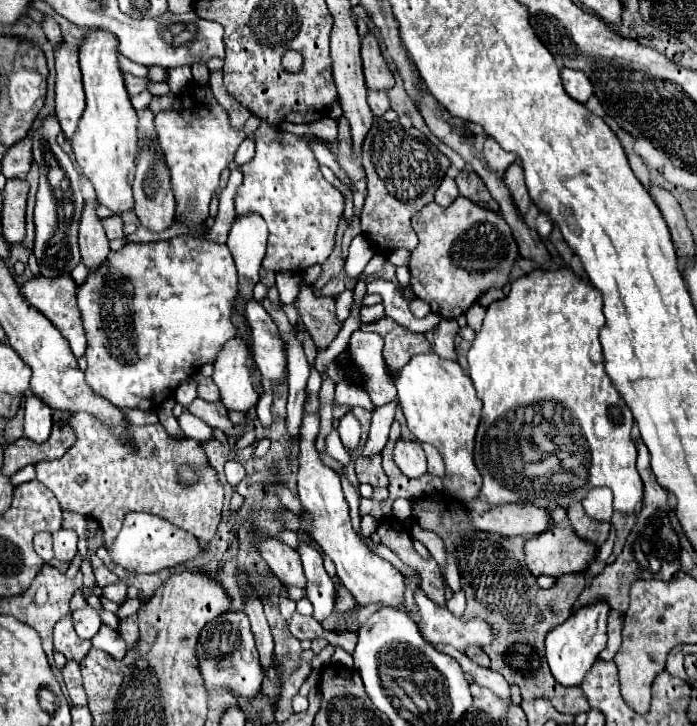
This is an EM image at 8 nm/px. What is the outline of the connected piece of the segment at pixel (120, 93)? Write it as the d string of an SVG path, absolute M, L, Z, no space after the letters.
M87 30L79 46L79 68L83 72L83 86L87 106L73 136L73 152L97 192L99 204L121 214L133 208L131 182L135 178L137 154L137 114L125 90L123 72L119 68L117 38L105 30Z

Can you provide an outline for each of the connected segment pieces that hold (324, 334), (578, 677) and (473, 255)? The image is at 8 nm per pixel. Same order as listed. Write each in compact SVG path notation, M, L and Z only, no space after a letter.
M301 280L299 294L297 294L293 304L297 308L299 318L305 322L307 330L313 334L317 348L325 350L341 328L341 324L335 320L335 314L333 314L335 300L313 296L311 284Z
M605 602L585 606L547 634L545 656L547 656L553 678L561 686L565 686L565 688L579 686L581 680L585 678L585 674L589 672L589 668L593 666L593 662L597 660L599 652L605 648L605 644L607 644L607 632L605 632L607 612L609 612L609 606Z
M459 196L447 208L437 206L435 202L427 204L413 216L411 224L419 244L411 252L411 280L407 290L415 298L429 302L431 310L441 318L457 318L465 314L487 288L505 286L519 252L511 228L501 214L485 210L469 198Z

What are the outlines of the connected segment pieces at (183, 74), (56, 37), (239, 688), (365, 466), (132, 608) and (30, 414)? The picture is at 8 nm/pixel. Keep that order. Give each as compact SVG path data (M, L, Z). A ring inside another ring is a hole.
M181 66L181 68L175 68L175 70L169 70L167 84L169 84L169 88L171 88L173 94L179 94L181 90L185 90L192 81L192 72L187 66Z
M47 16L47 18L45 18L45 22L43 22L43 30L45 30L45 34L47 34L47 40L49 40L55 48L63 42L61 28L59 28L59 24L57 24L51 16Z
M227 612L205 624L199 634L195 654L207 694L229 692L239 698L253 698L261 694L263 670L259 664L259 654L255 648L249 618L245 618L243 612Z
M381 456L357 458L355 460L355 472L357 472L359 484L367 482L373 488L385 486L385 474L383 474L383 468L381 468Z
M138 598L127 599L126 602L119 608L116 615L123 620L133 614L137 613L140 602Z
M33 394L25 400L25 438L41 444L51 434L51 408Z

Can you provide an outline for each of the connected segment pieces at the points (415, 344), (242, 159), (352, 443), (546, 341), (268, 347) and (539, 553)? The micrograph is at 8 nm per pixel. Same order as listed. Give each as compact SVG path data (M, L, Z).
M381 318L377 322L371 322L367 326L361 326L367 332L377 332L383 340L383 358L389 366L391 374L395 374L399 368L403 368L413 354L425 354L431 350L429 340L425 334L415 334L403 326L399 326L393 318Z
M245 138L245 142L241 142L241 146L239 146L237 154L235 154L235 162L239 166L243 166L245 162L249 162L253 158L253 154L255 154L255 142L251 138Z
M353 412L345 414L345 418L339 420L337 428L339 428L339 434L341 434L345 448L357 448L359 446L359 442L361 442L361 422L357 420L357 416Z
M559 268L559 270L535 270L527 276L517 278L511 284L511 292L503 300L495 300L487 306L487 314L483 320L481 330L475 334L475 340L471 342L471 348L467 352L467 362L469 362L469 376L473 380L473 386L477 390L477 396L483 402L483 414L475 438L475 464L477 470L483 476L483 486L479 490L479 498L485 500L491 506L499 504L531 504L531 506L541 506L547 510L553 510L557 506L569 508L585 498L585 494L591 488L597 486L607 486L613 490L613 510L621 512L625 516L633 514L637 506L643 500L643 482L637 472L637 448L631 440L631 428L633 428L633 414L629 406L621 400L619 392L615 390L613 382L609 380L605 366L603 366L603 348L599 344L599 330L603 328L603 300L597 288L593 288L585 280L577 280L573 276L571 268Z
M247 300L243 304L243 314L249 326L253 358L263 378L269 378L271 382L283 380L285 350L283 342L277 336L277 324L269 316L269 312L255 300Z
M567 520L557 528L549 528L543 534L527 538L523 550L525 550L525 562L533 576L541 576L541 574L561 576L565 572L583 572L583 570L587 570L589 562L595 558L593 546L589 542L581 540Z

